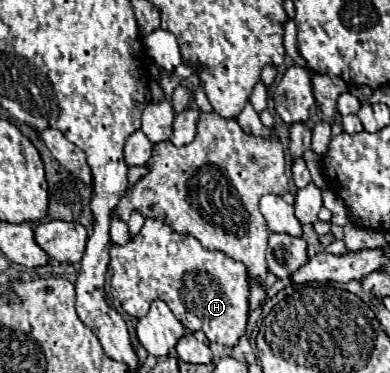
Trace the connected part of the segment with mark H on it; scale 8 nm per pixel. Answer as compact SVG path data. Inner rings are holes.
M148 217L142 231L126 245L110 249L112 297L134 317L144 317L150 303L162 299L174 317L190 331L202 331L212 343L234 347L248 321L248 273L240 261L222 251L210 251L186 233L174 231L164 217Z

